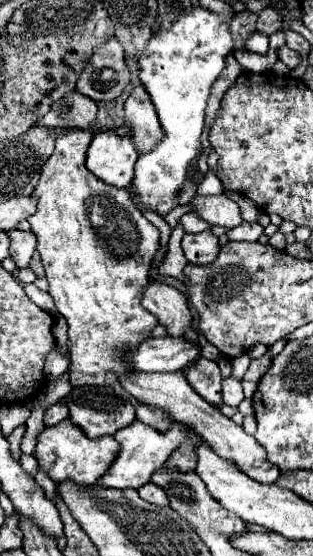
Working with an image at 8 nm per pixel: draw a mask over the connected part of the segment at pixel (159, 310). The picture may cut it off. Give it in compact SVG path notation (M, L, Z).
M151 281L143 289L141 305L153 313L163 327L167 327L167 333L173 337L181 337L183 331L191 325L191 311L187 307L185 295L175 289L169 283Z

